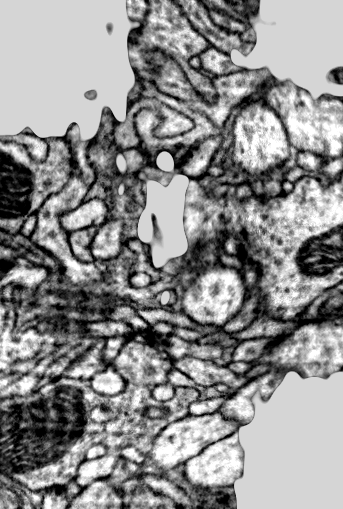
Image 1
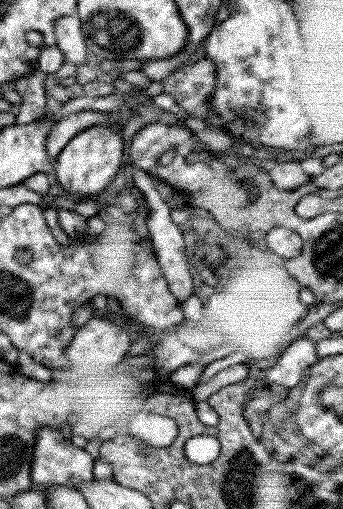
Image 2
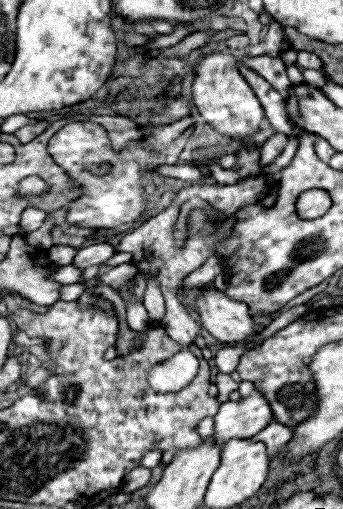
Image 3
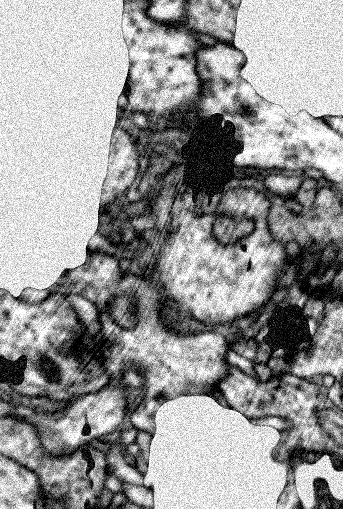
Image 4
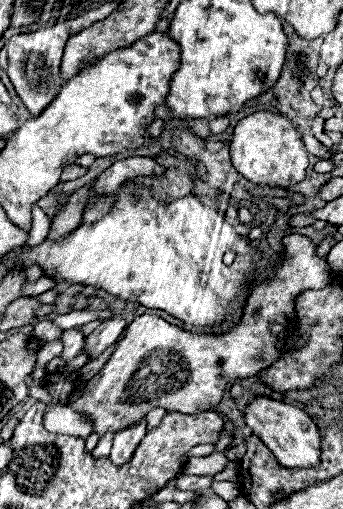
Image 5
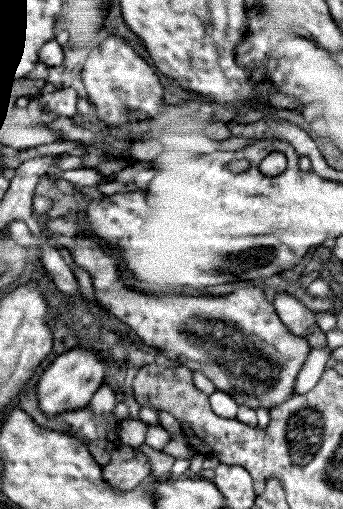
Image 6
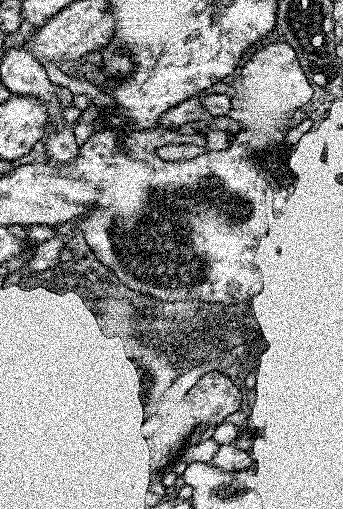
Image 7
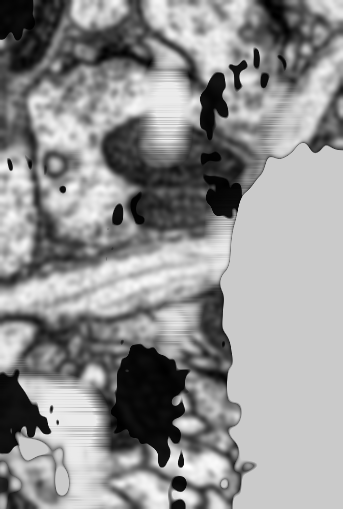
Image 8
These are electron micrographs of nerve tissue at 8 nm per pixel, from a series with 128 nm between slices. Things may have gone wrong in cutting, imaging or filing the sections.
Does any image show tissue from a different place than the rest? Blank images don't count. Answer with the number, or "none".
none

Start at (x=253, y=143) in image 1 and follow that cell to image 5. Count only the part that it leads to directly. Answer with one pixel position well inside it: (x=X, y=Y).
(x=266, y=150)

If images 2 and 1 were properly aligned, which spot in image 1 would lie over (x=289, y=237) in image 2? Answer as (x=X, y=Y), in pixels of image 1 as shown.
(x=51, y=170)

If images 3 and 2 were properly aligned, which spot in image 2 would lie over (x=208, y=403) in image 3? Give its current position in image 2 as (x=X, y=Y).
(x=111, y=454)

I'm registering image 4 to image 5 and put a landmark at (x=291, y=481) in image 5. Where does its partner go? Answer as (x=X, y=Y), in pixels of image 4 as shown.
(x=58, y=478)

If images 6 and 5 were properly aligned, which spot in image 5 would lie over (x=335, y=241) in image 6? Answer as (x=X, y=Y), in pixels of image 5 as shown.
(x=50, y=285)

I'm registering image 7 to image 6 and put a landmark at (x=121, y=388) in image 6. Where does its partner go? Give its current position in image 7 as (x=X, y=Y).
(x=246, y=395)

